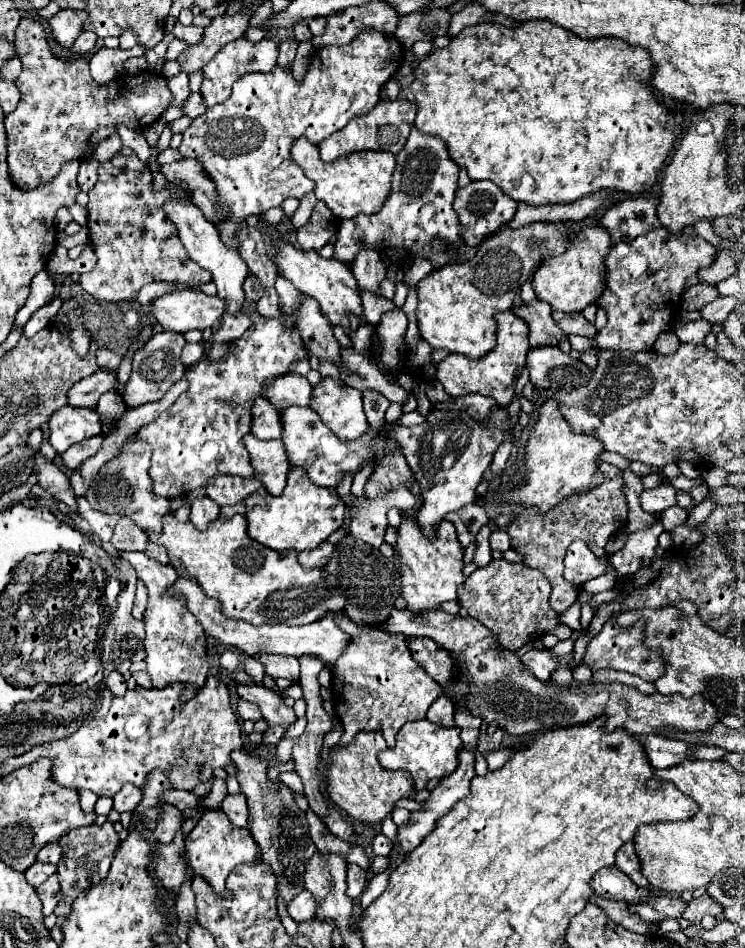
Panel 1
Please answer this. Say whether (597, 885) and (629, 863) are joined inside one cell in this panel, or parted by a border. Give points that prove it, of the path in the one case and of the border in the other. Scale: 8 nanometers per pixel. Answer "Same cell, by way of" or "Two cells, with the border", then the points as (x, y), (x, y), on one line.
Two cells, with the border (615, 866), (628, 875), (638, 887), (650, 888)

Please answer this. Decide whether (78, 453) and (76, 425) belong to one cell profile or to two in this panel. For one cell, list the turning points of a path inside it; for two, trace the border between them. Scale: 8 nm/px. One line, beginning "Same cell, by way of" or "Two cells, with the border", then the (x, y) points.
Two cells, with the border (61, 454), (64, 453), (64, 451), (67, 451), (72, 445), (75, 445), (80, 441), (85, 441), (86, 439), (91, 439), (92, 437), (101, 434)

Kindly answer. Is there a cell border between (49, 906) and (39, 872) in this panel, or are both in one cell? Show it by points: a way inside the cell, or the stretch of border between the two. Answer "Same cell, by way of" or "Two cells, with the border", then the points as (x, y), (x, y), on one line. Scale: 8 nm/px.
Two cells, with the border (36, 888), (39, 887), (42, 883), (44, 883), (44, 881), (47, 881), (52, 875), (57, 874)

